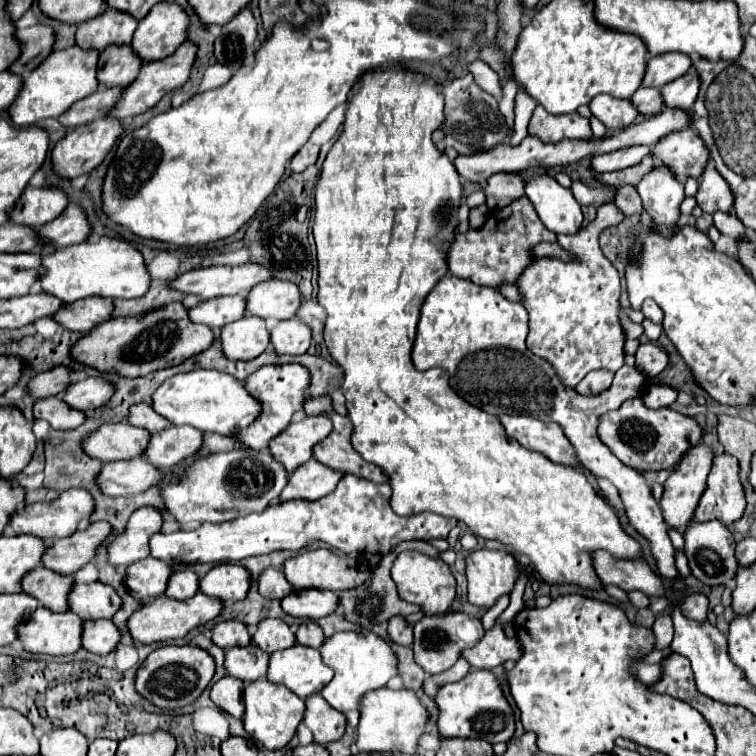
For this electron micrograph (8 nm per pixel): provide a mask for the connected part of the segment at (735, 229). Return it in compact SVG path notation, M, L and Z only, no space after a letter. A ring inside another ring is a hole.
M719 211L713 215L713 219L715 219L715 227L719 229L721 235L729 235L735 241L743 241L743 237L747 237L747 229L743 227L743 223L739 223L739 219L735 215Z

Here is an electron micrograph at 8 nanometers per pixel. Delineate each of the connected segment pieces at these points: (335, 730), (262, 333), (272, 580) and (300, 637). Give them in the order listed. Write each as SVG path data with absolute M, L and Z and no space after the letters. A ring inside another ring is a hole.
M319 693L311 695L307 701L307 711L303 723L311 729L315 743L327 745L331 741L337 741L345 731L345 715L341 711L335 711Z
M243 317L235 323L229 323L221 329L223 353L237 361L249 361L259 357L269 345L269 331L263 327L263 319L259 317Z
M267 569L261 573L259 577L259 593L267 599L283 599L287 595L291 595L293 585L287 583L285 575L281 569Z
M305 621L299 625L297 633L297 643L299 645L305 645L305 647L313 647L313 649L319 649L323 643L325 643L325 635L323 635L323 629L315 623L315 621Z

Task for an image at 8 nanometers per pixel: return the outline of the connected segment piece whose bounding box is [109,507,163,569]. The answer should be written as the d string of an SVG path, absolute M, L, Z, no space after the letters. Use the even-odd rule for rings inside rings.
M141 507L137 509L127 527L125 533L111 539L109 543L109 561L117 569L125 569L131 563L145 559L149 555L147 543L151 535L159 533L163 527L163 513L155 507Z

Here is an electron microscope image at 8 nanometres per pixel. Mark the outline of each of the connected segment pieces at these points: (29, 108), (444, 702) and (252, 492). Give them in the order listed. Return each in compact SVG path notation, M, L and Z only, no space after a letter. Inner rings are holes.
M79 45L67 47L67 49L55 49L23 81L23 89L19 97L9 107L9 115L13 123L17 127L29 127L47 117L61 117L75 101L95 93L99 89L97 63L99 63L99 51L83 51Z
M473 669L457 683L443 685L435 697L439 707L439 733L443 737L477 737L489 743L509 741L515 733L515 717L499 679L489 669Z
M233 449L227 453L211 453L205 459L195 461L183 475L179 483L171 483L163 489L165 507L177 517L181 527L189 523L221 523L231 521L237 515L247 515L251 511L263 511L279 499L279 493L287 485L289 473L285 467L269 453L269 449Z

